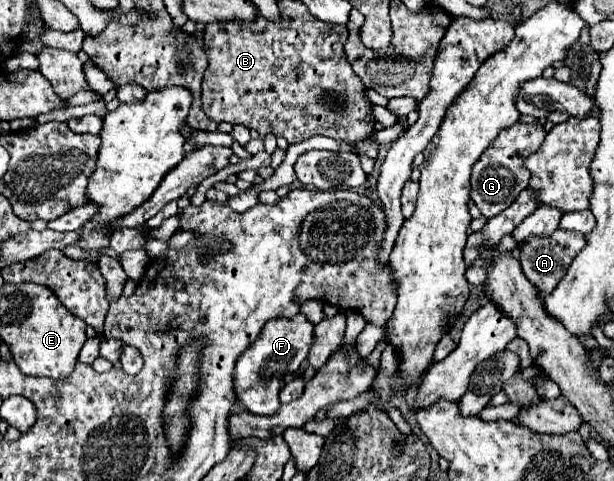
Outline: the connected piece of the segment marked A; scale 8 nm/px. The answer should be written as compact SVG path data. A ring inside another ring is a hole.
M555 230L555 234L551 234L549 238L529 238L529 242L525 242L525 246L521 248L519 254L519 262L523 268L523 274L527 276L527 280L541 292L549 292L553 290L553 286L557 286L557 282L565 276L565 270L569 268L569 264L573 262L575 254L579 254L579 250L585 248L585 236L577 234L577 232L569 232L569 230Z

